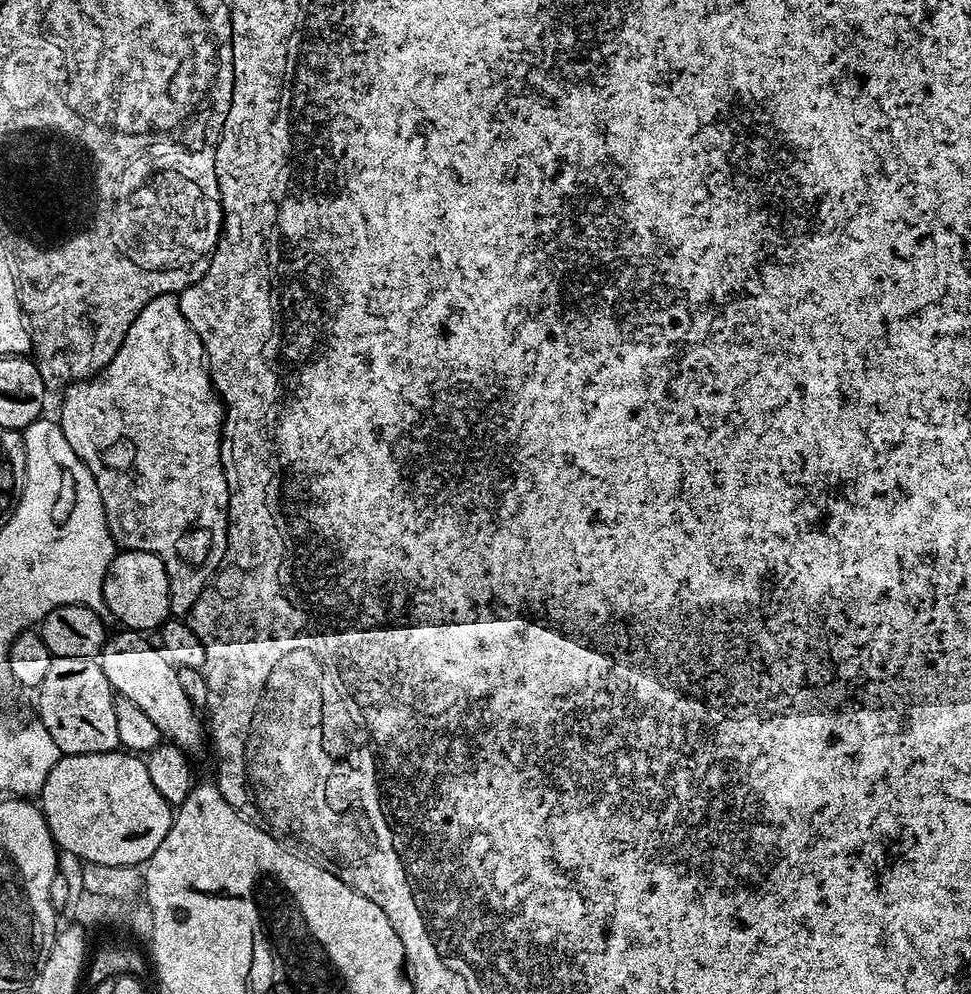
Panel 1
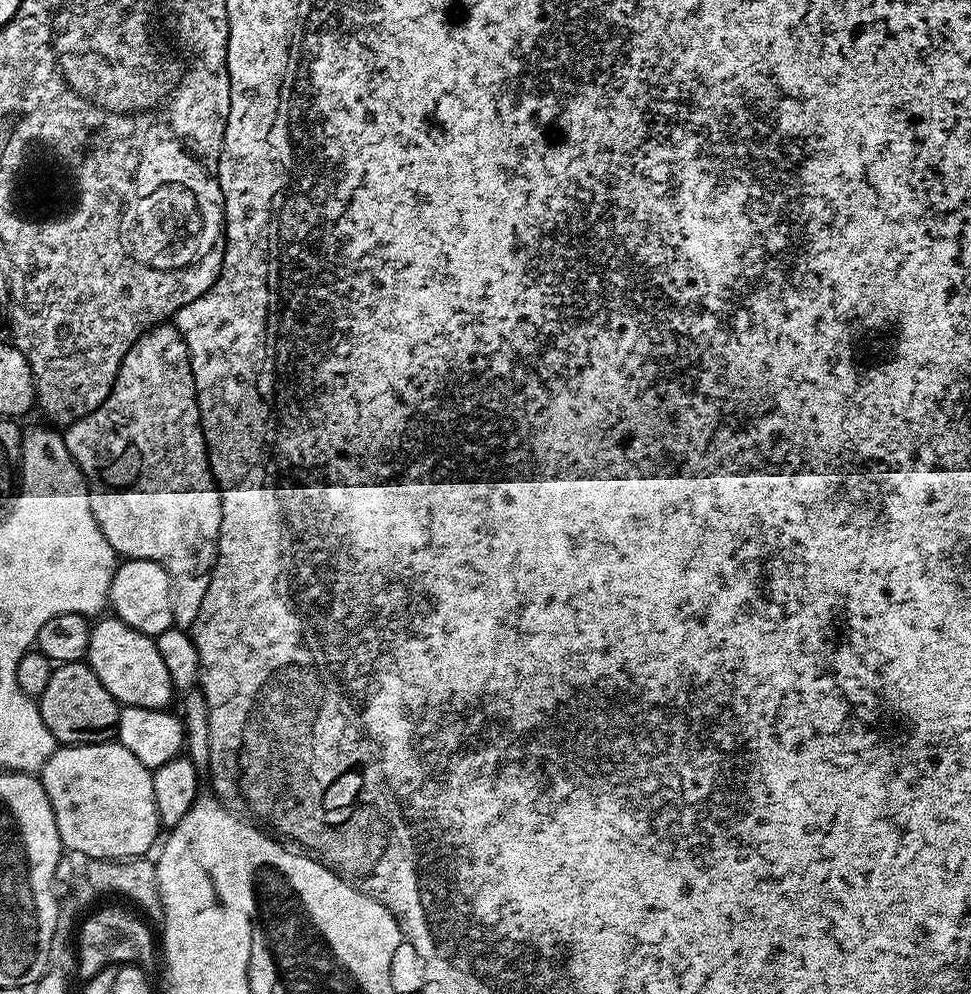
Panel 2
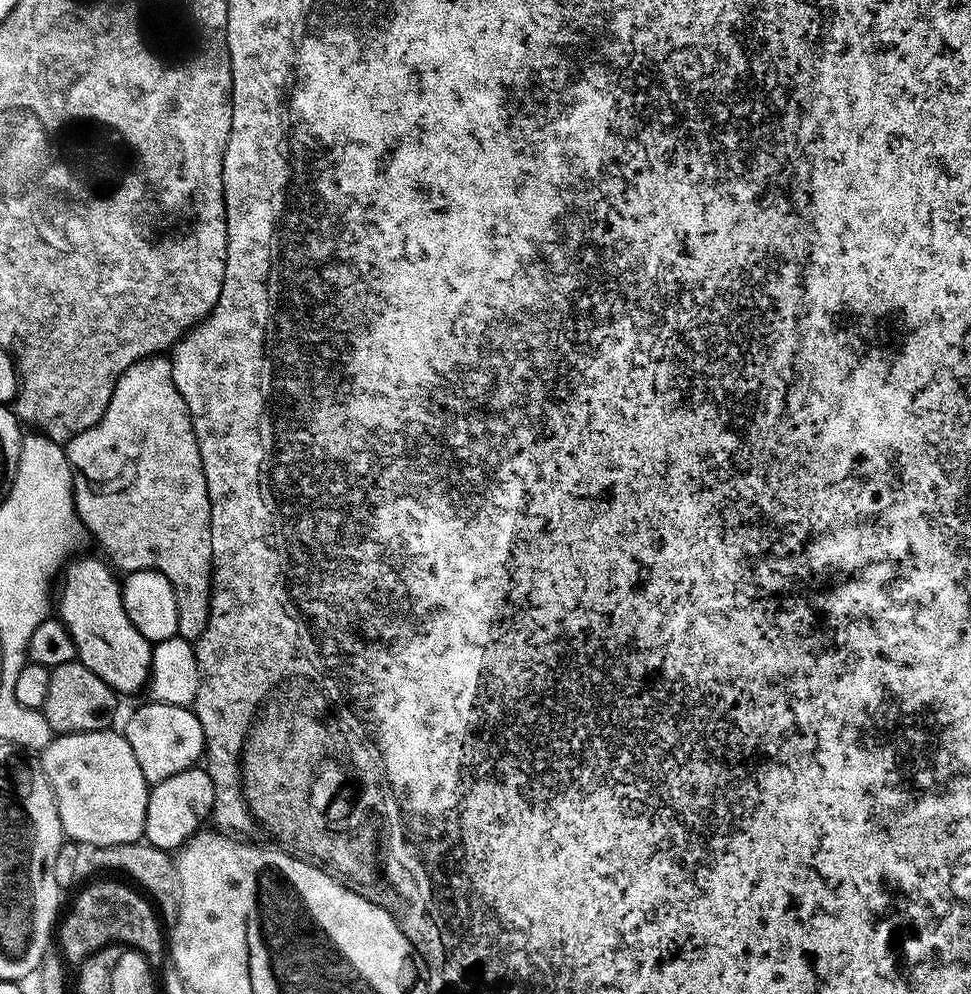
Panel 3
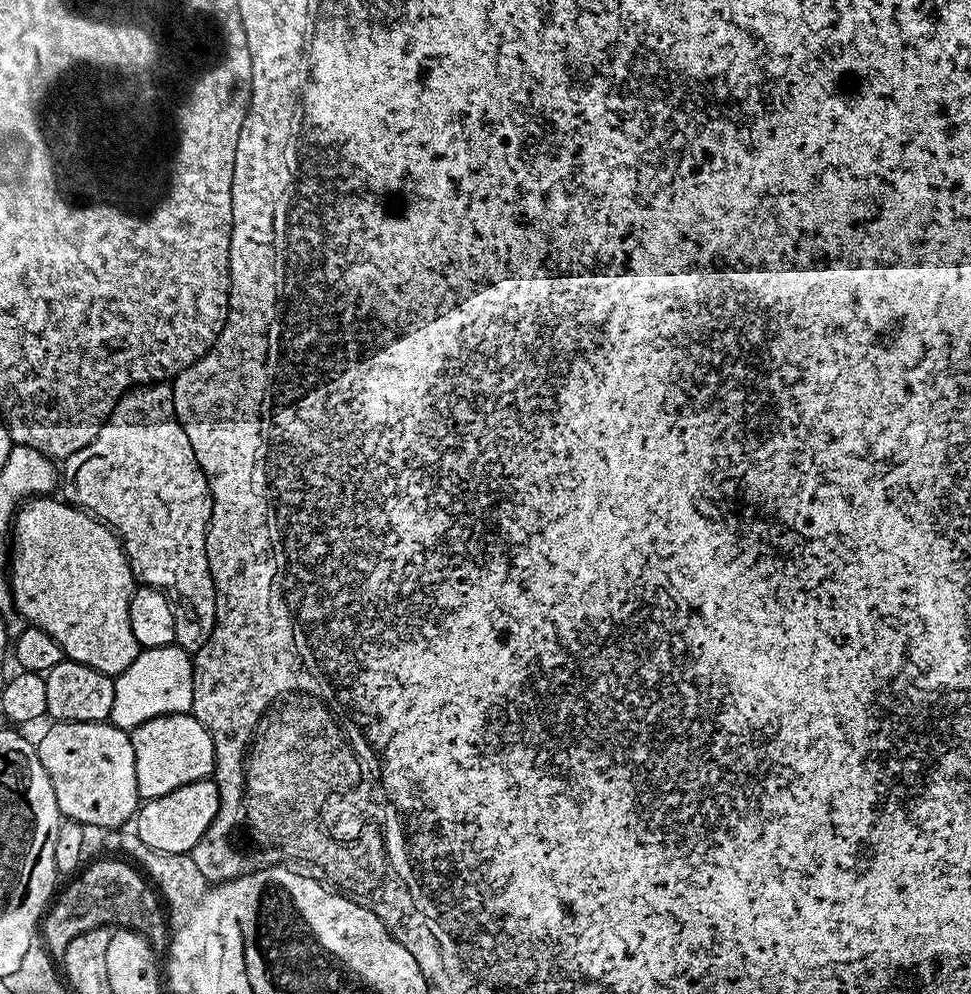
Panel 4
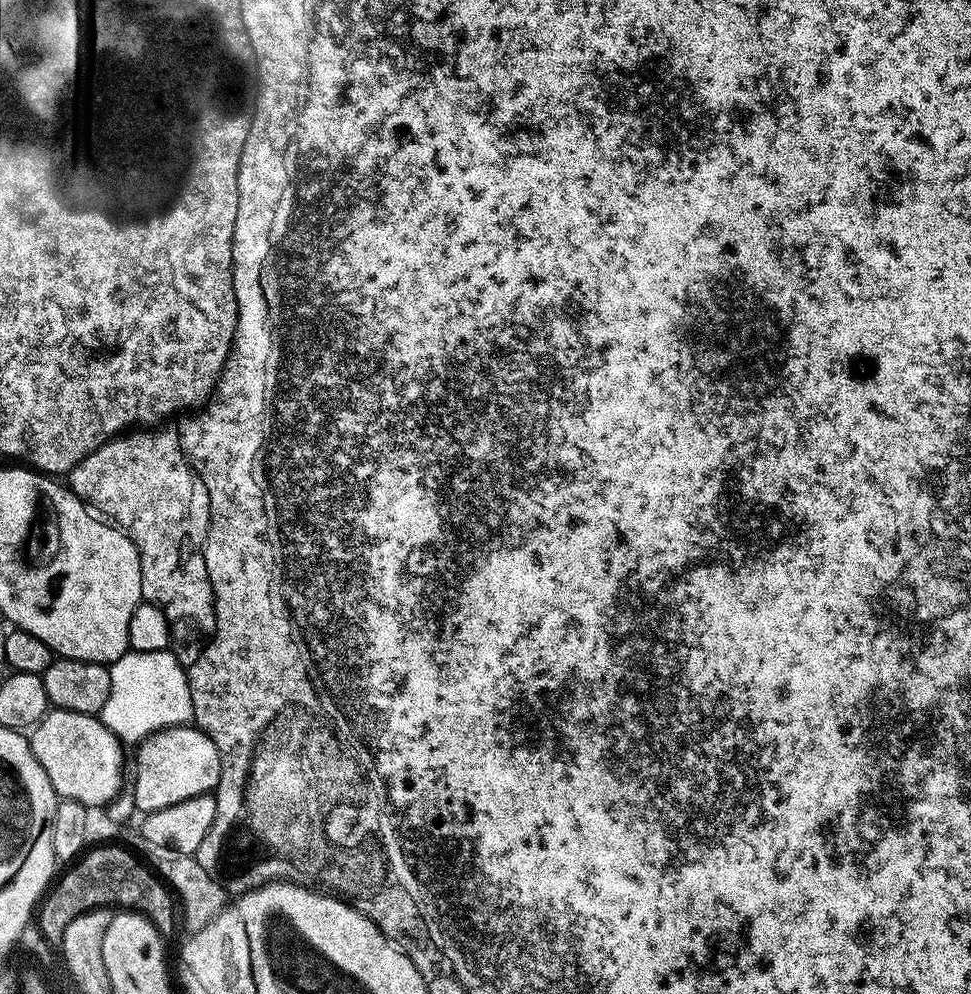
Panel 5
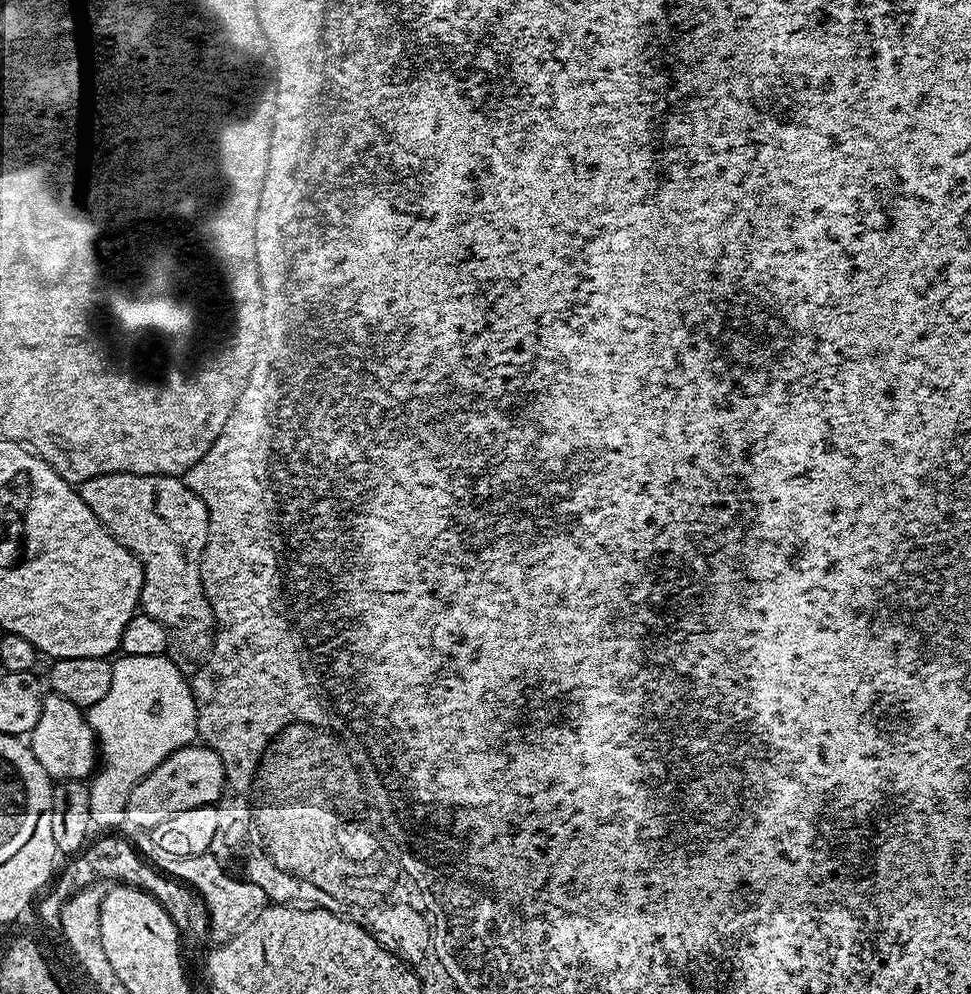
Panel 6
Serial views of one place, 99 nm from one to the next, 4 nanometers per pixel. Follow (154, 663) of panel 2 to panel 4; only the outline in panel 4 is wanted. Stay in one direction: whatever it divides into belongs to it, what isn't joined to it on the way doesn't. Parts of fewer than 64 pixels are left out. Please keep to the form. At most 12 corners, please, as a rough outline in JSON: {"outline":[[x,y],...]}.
{"outline":[[45,494],[10,529],[12,607],[115,678],[142,650],[120,537]]}

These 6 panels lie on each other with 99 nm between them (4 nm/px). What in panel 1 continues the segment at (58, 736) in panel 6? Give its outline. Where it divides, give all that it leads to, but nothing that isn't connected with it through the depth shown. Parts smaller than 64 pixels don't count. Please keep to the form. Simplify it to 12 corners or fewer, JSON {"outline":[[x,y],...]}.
{"outline":[[124,750],[61,755],[38,807],[60,852],[143,865],[174,815]]}

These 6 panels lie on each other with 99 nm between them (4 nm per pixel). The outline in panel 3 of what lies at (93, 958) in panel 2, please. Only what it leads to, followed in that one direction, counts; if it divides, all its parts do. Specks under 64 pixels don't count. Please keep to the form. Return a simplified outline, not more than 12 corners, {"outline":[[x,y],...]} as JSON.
{"outline":[[123,879],[96,880],[58,924],[63,963],[119,946],[166,964],[153,901]]}

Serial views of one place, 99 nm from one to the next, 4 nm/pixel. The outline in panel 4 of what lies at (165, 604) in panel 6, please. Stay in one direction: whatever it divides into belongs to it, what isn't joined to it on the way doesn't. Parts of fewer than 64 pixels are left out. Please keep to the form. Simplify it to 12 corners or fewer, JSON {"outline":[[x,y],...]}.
{"outline":[[172,386],[124,393],[62,461],[63,499],[174,598],[177,648],[216,625],[208,475]]}

